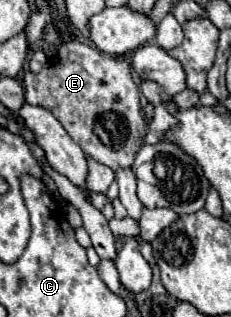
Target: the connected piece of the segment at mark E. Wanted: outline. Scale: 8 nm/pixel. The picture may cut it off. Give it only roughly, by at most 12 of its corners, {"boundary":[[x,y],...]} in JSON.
{"boundary":[[69,40],[25,102],[87,156],[133,166],[145,124],[133,52]]}

